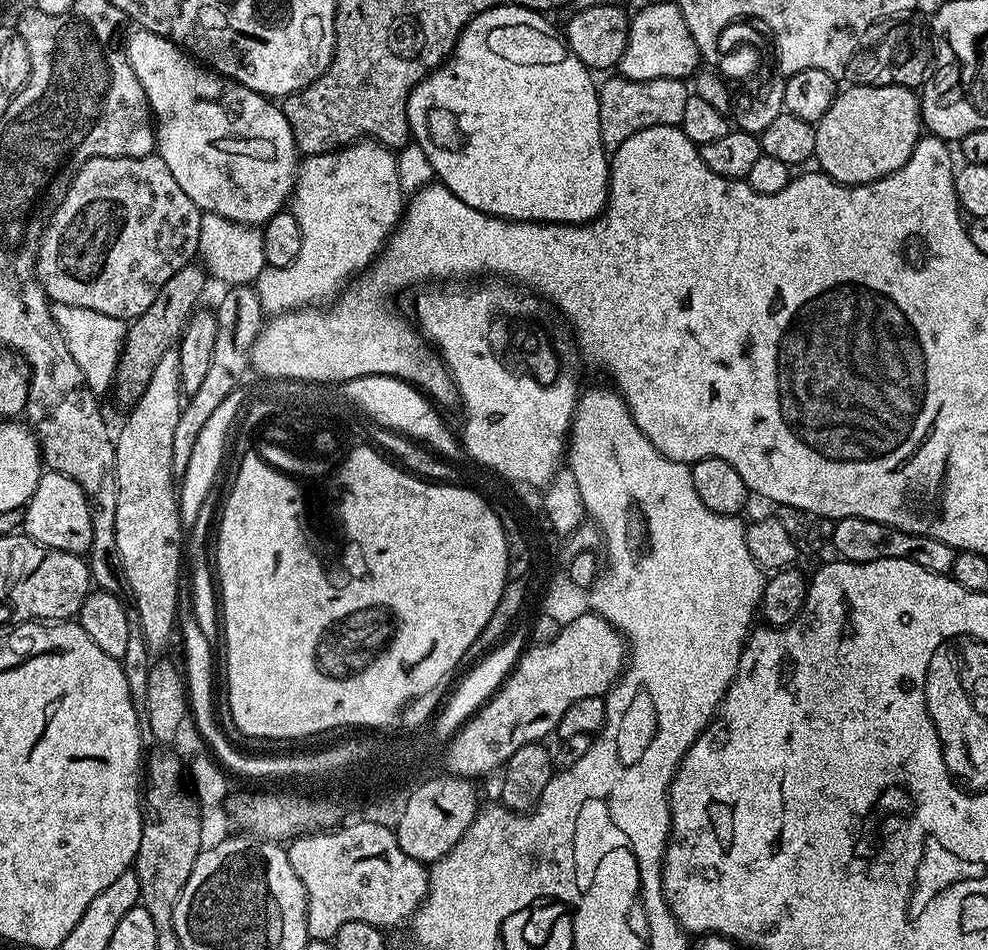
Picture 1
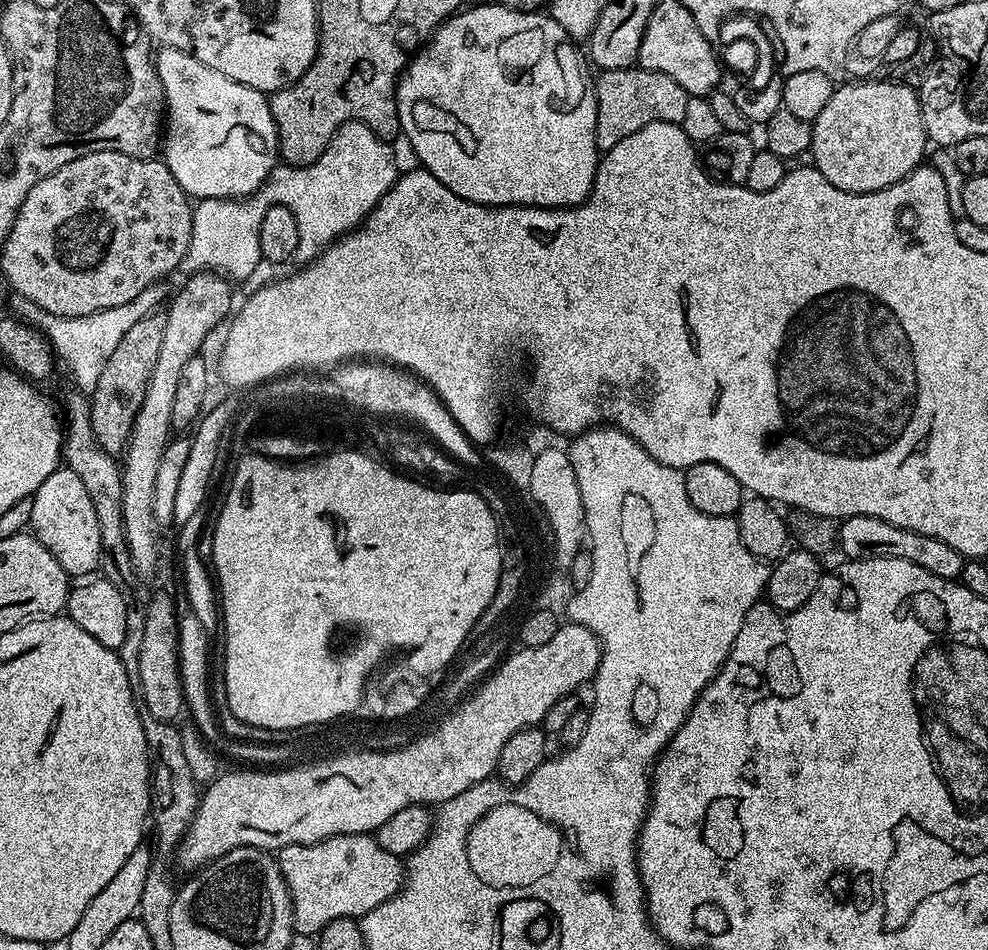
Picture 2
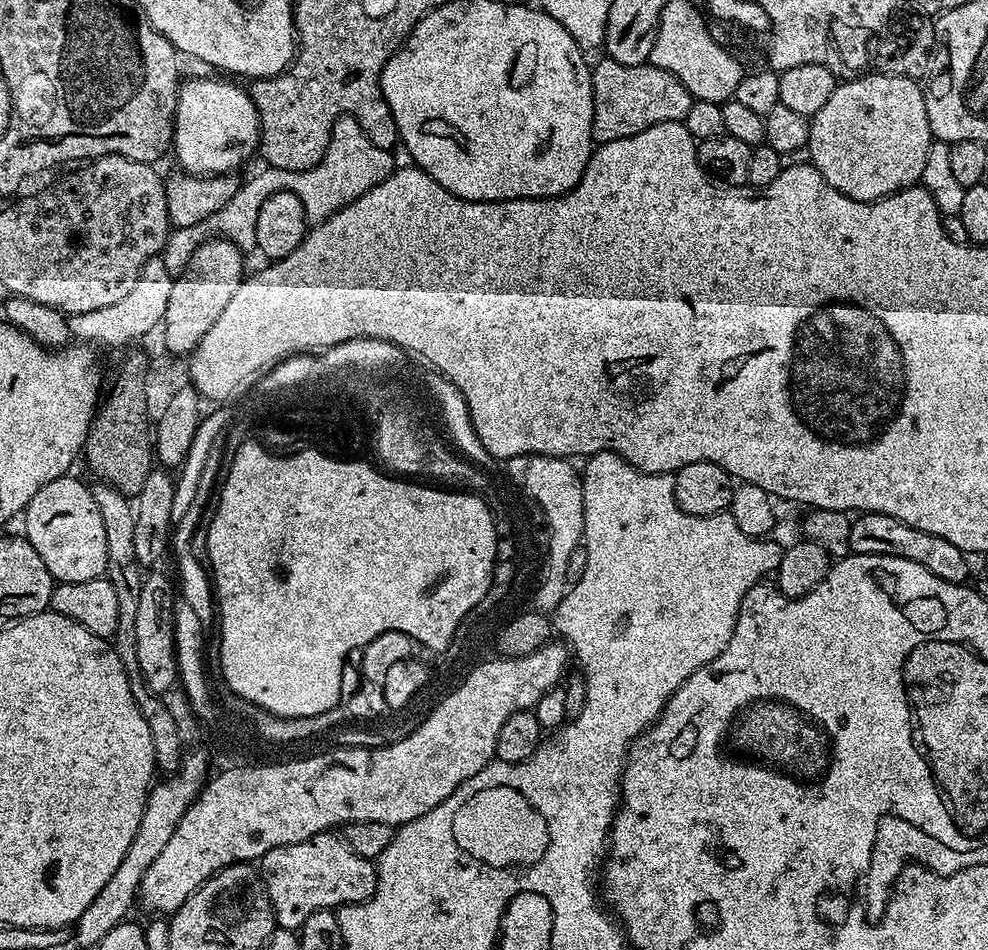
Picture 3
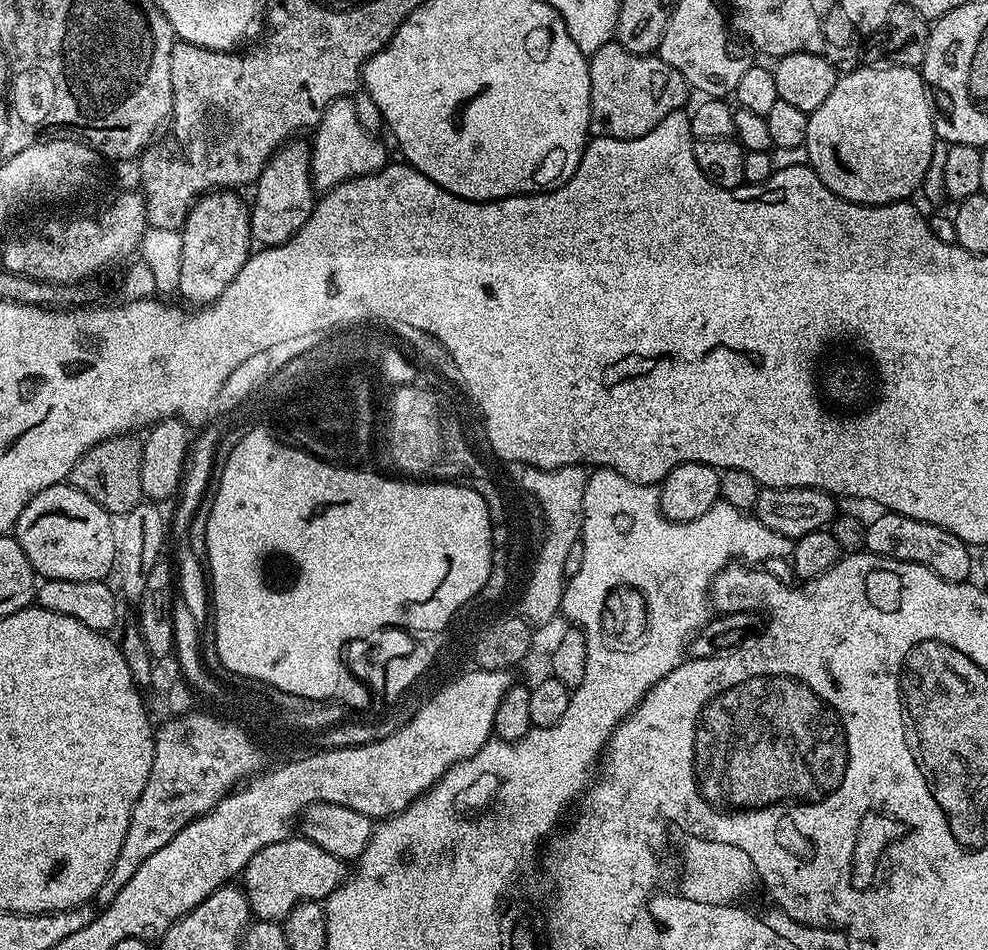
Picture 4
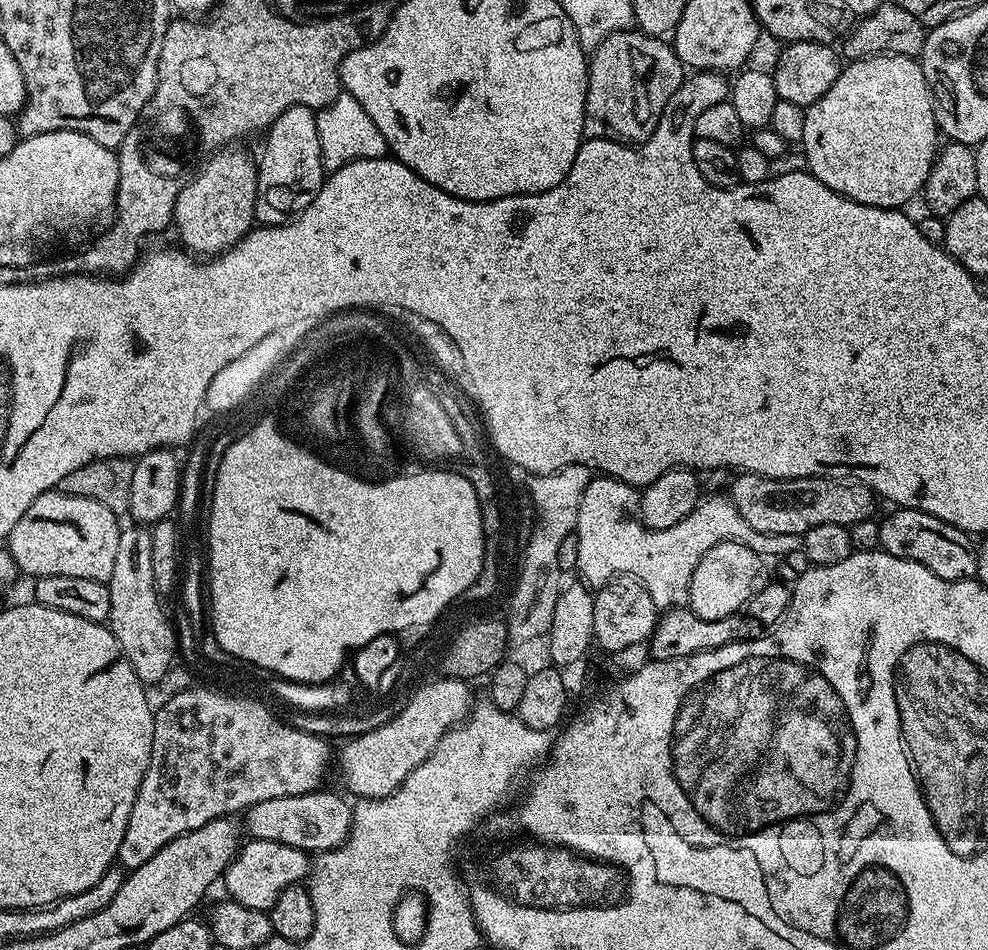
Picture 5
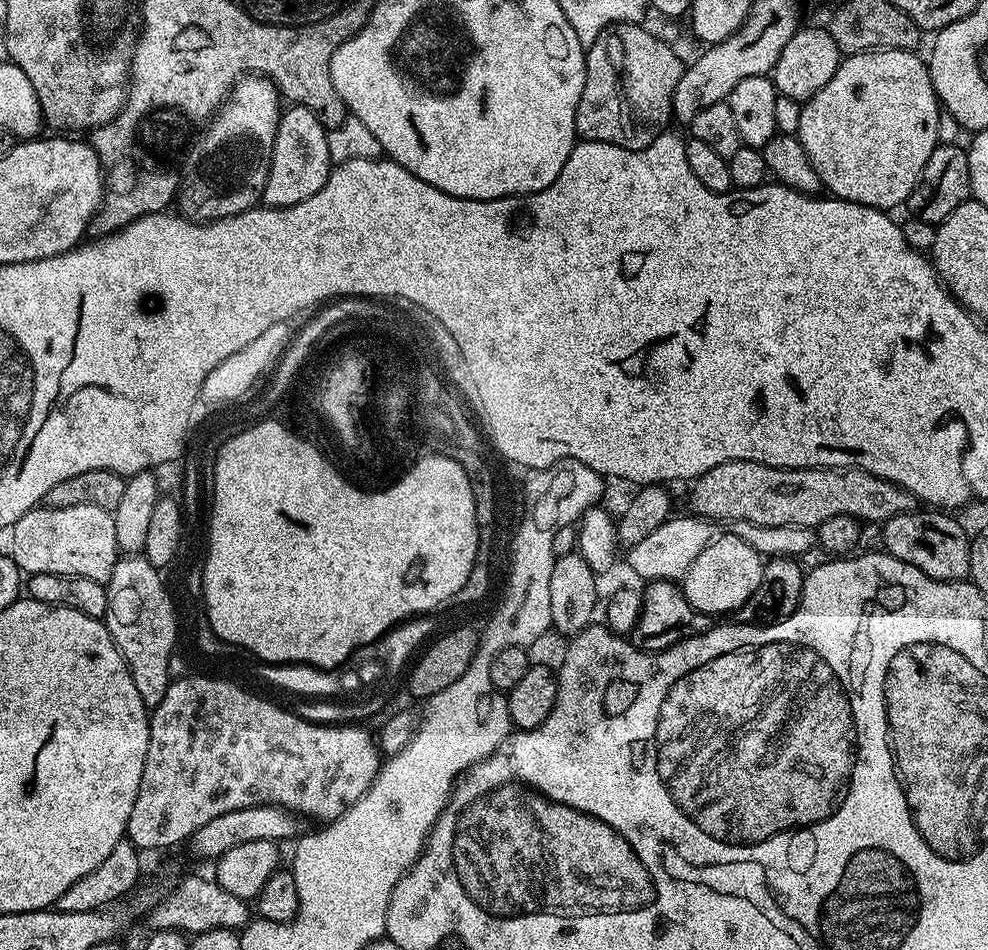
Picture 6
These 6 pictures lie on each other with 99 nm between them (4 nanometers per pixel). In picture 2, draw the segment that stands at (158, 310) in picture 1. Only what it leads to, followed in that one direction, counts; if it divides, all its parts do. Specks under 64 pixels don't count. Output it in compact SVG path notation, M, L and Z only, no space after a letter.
M162 314L147 316L130 326L125 337L118 342L117 349L110 354L109 361L99 375L98 386L94 386L90 394L94 438L98 438L98 446L102 446L102 450L106 450L111 456L119 457L128 447L142 398L146 398L146 386L153 377L155 363L158 362L164 330L165 315Z

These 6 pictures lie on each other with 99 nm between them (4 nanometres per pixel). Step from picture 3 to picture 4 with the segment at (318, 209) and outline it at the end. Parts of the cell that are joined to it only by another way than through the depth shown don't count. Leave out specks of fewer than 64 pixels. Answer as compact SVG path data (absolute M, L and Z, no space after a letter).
M341 98L330 102L314 129L316 137L310 140L312 157L312 182L317 189L327 190L347 180L377 172L389 163L390 156L384 149L379 135L362 126L356 105L351 99Z

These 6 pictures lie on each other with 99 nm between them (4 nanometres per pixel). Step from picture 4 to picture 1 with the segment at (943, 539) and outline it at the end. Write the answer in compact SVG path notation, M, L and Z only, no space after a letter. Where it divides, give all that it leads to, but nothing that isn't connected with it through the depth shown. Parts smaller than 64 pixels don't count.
M842 518L832 525L831 547L836 547L835 555L841 560L849 560L855 564L865 564L886 558L902 558L914 562L931 572L951 573L957 549L946 546L933 536L923 536L913 532L903 532L894 526L886 526L882 522L874 522L866 518Z

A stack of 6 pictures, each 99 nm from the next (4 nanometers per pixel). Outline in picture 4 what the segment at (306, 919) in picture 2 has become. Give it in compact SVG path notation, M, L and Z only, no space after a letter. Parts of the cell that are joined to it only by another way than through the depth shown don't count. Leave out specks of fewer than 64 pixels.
M292 834L282 842L258 850L258 854L250 858L242 873L242 887L256 920L283 922L290 910L304 900L327 900L329 894L344 883L344 868L345 861L326 854L322 846L314 846L314 842L304 839L303 835Z

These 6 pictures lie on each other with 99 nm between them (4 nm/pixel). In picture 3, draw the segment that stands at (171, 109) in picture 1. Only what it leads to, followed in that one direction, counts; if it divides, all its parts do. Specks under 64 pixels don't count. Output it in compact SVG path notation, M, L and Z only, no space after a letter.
M188 80L179 85L176 93L176 118L172 121L172 148L176 160L185 173L193 176L219 176L232 174L236 167L255 153L260 141L260 119L252 97L234 84L224 80Z

